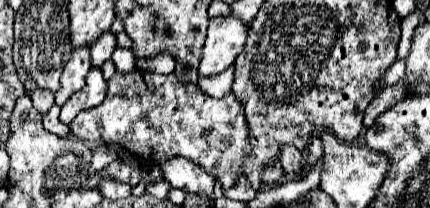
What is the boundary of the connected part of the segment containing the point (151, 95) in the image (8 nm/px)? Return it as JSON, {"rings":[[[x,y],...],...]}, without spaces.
{"rings":[[[135,69],[133,73],[127,73],[127,75],[115,73],[109,81],[109,91],[103,105],[93,107],[91,111],[81,111],[75,117],[75,123],[71,123],[71,133],[87,141],[103,139],[105,143],[117,143],[127,153],[139,157],[141,167],[161,165],[173,157],[185,157],[197,163],[213,179],[217,179],[225,191],[235,183],[237,175],[241,173],[241,163],[245,155],[251,151],[247,143],[247,123],[243,115],[243,105],[233,97],[235,97],[233,93],[227,93],[227,97],[213,99],[205,95],[197,85],[179,83],[173,73],[155,75],[141,69]]]}

